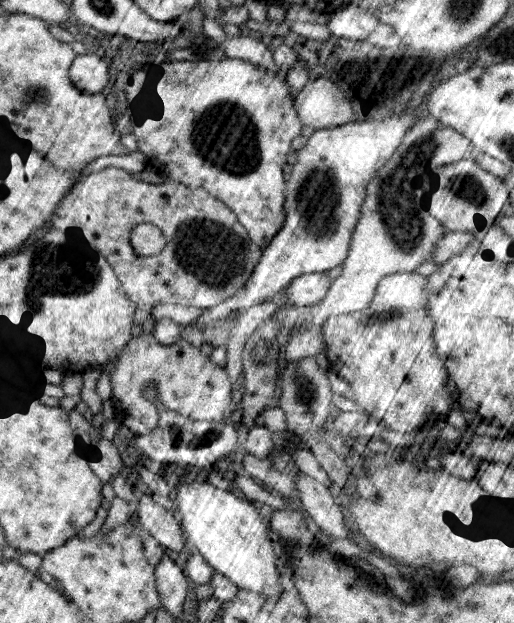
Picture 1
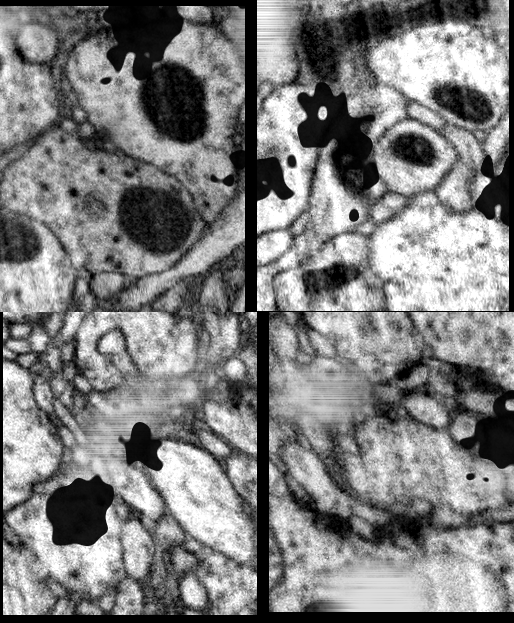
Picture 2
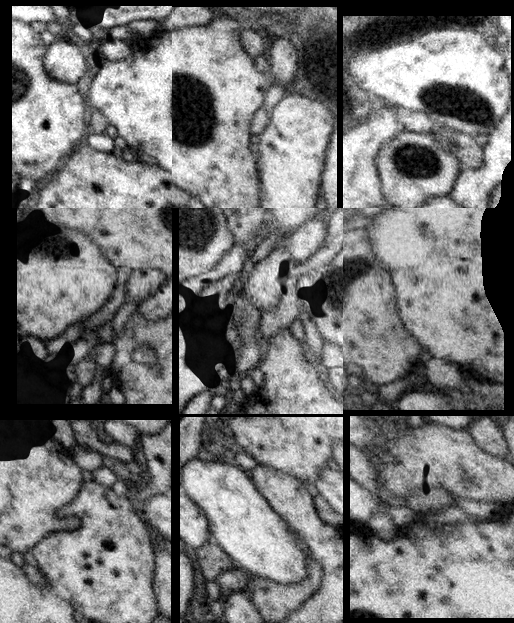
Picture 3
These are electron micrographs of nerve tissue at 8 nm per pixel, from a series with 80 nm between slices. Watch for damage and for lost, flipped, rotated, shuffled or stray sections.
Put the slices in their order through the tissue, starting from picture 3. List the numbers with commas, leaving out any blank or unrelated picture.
3, 2, 1

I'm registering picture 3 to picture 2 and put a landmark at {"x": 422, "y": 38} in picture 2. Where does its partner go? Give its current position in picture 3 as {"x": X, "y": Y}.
{"x": 423, "y": 48}

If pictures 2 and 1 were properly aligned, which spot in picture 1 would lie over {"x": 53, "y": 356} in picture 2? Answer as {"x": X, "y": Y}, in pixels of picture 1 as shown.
{"x": 91, "y": 402}

